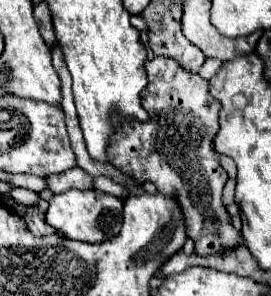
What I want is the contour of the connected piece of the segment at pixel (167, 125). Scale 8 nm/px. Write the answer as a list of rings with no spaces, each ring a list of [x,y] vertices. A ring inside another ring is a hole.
[[[155,57],[145,61],[145,71],[149,77],[149,85],[145,93],[141,93],[143,109],[149,113],[149,121],[133,121],[133,125],[121,125],[117,133],[113,133],[113,141],[109,141],[109,157],[113,157],[113,165],[125,169],[125,173],[133,173],[133,179],[143,183],[153,183],[161,193],[177,193],[181,211],[185,213],[185,231],[187,237],[195,241],[197,255],[213,255],[225,249],[231,249],[239,243],[239,231],[231,225],[231,217],[221,203],[221,191],[227,181],[225,169],[219,165],[219,159],[213,151],[213,137],[219,131],[219,101],[213,99],[207,91],[207,81],[197,73],[189,73],[189,69],[181,69],[177,61],[169,57]]]

